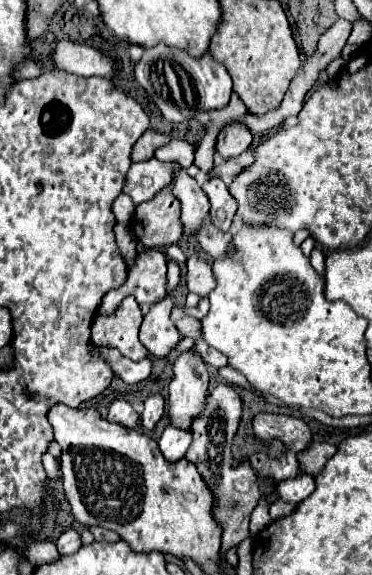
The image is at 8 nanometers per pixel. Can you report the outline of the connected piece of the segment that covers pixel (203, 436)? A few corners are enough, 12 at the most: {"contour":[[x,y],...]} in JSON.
{"contour":[[218,383],[192,421],[198,465],[224,523],[222,555],[250,537],[260,489],[232,457],[242,399]]}

